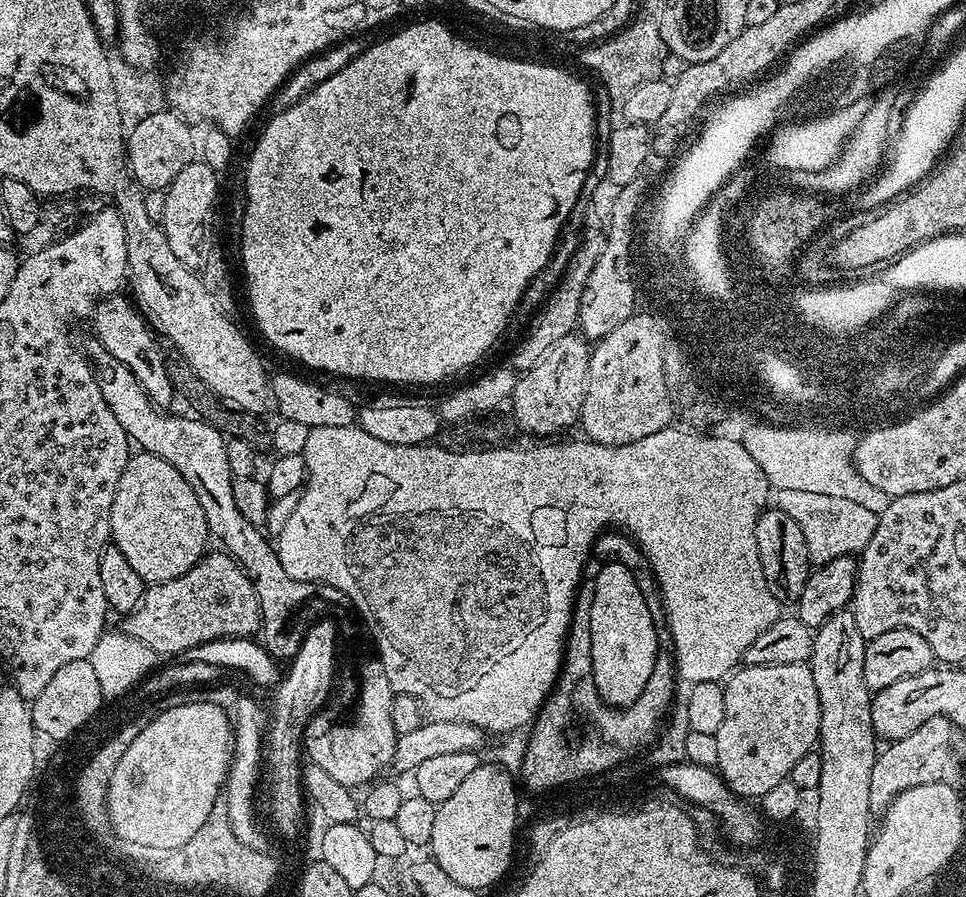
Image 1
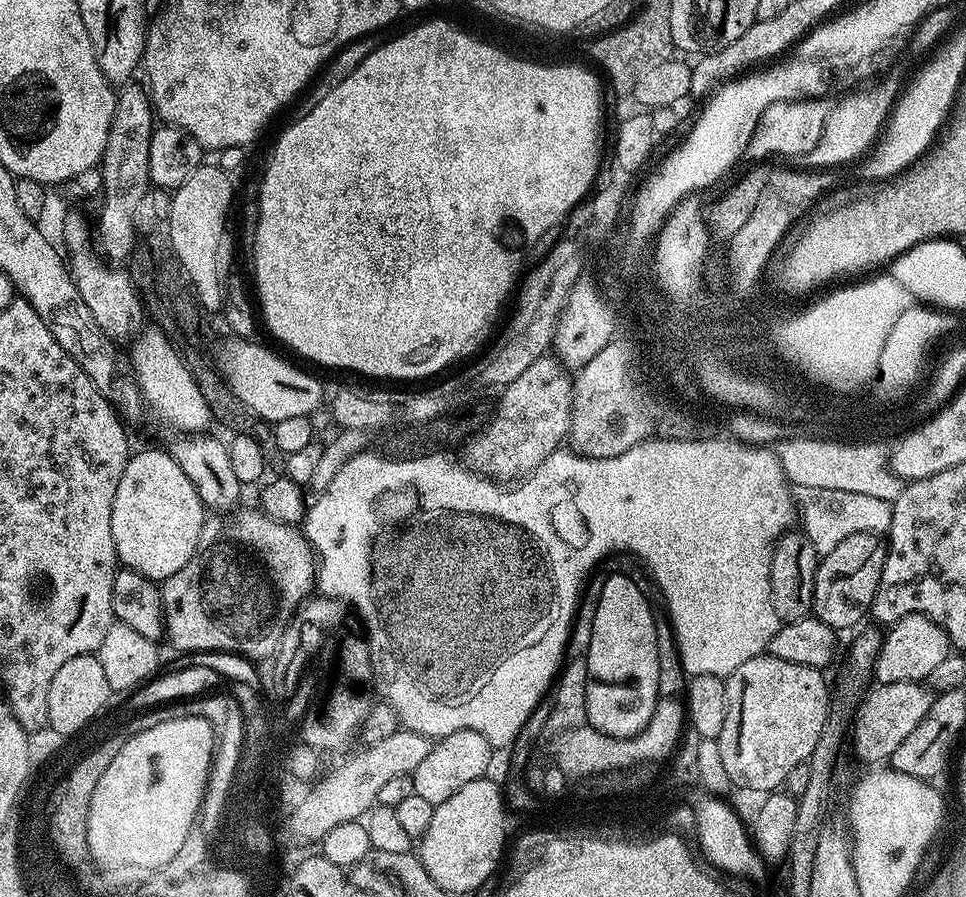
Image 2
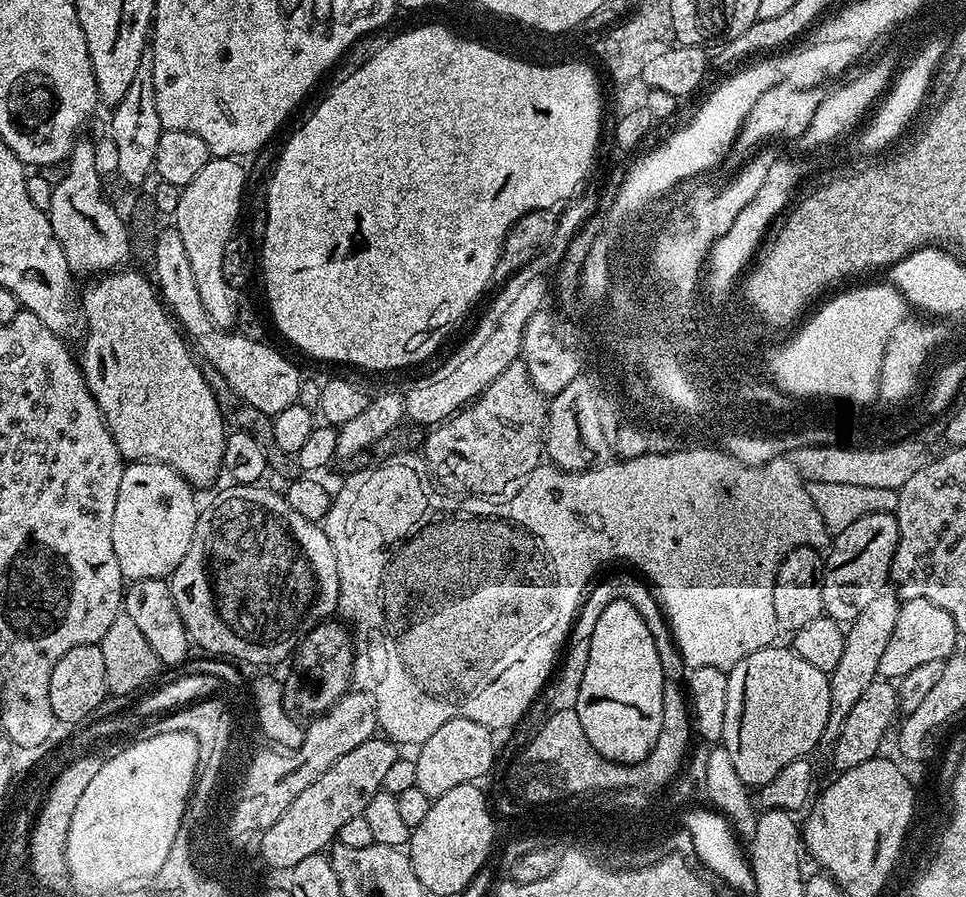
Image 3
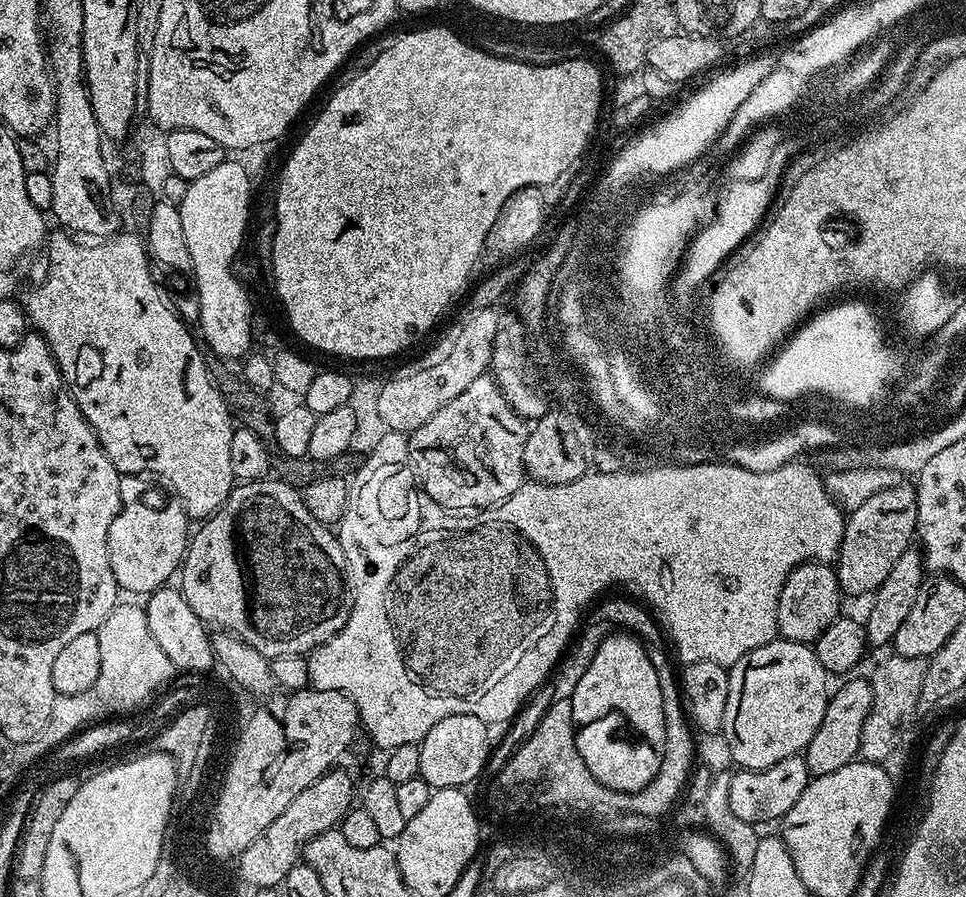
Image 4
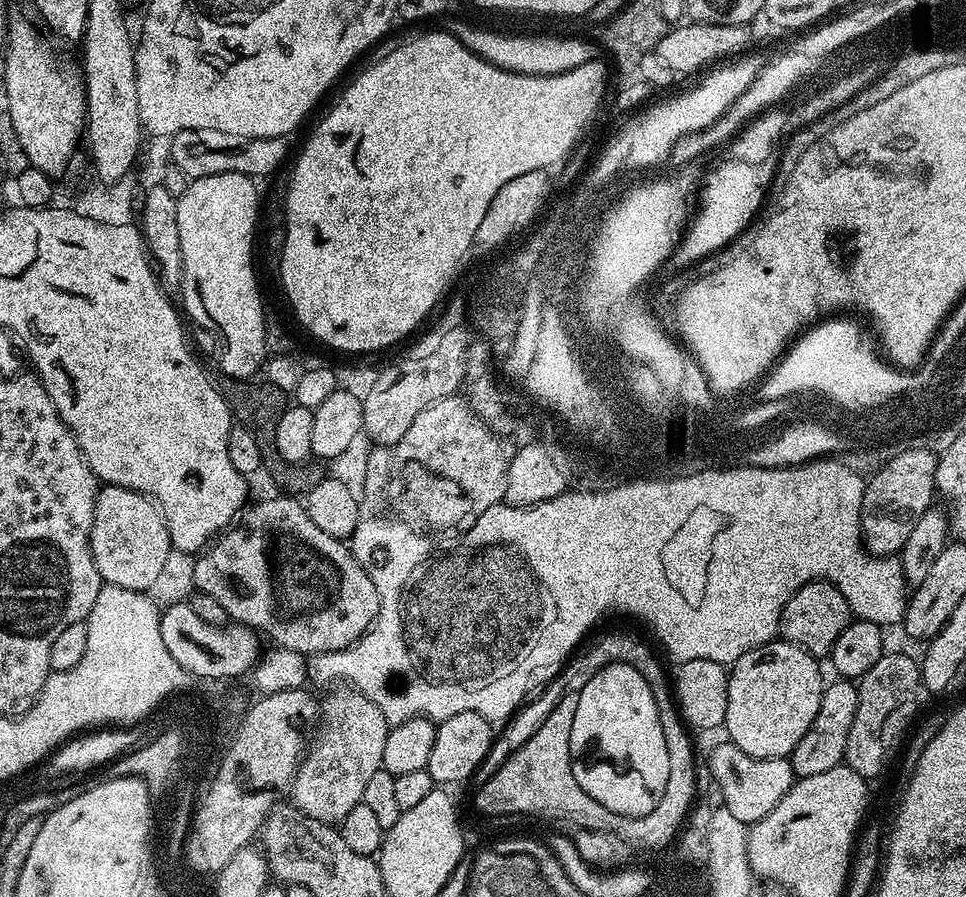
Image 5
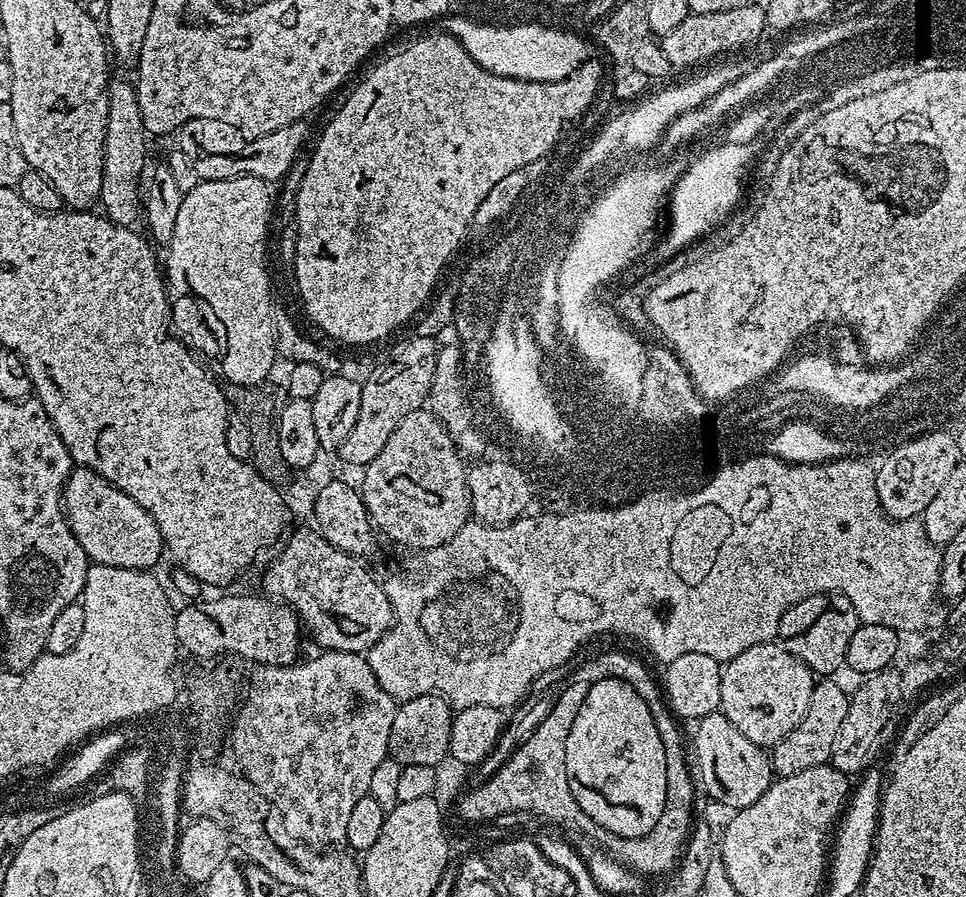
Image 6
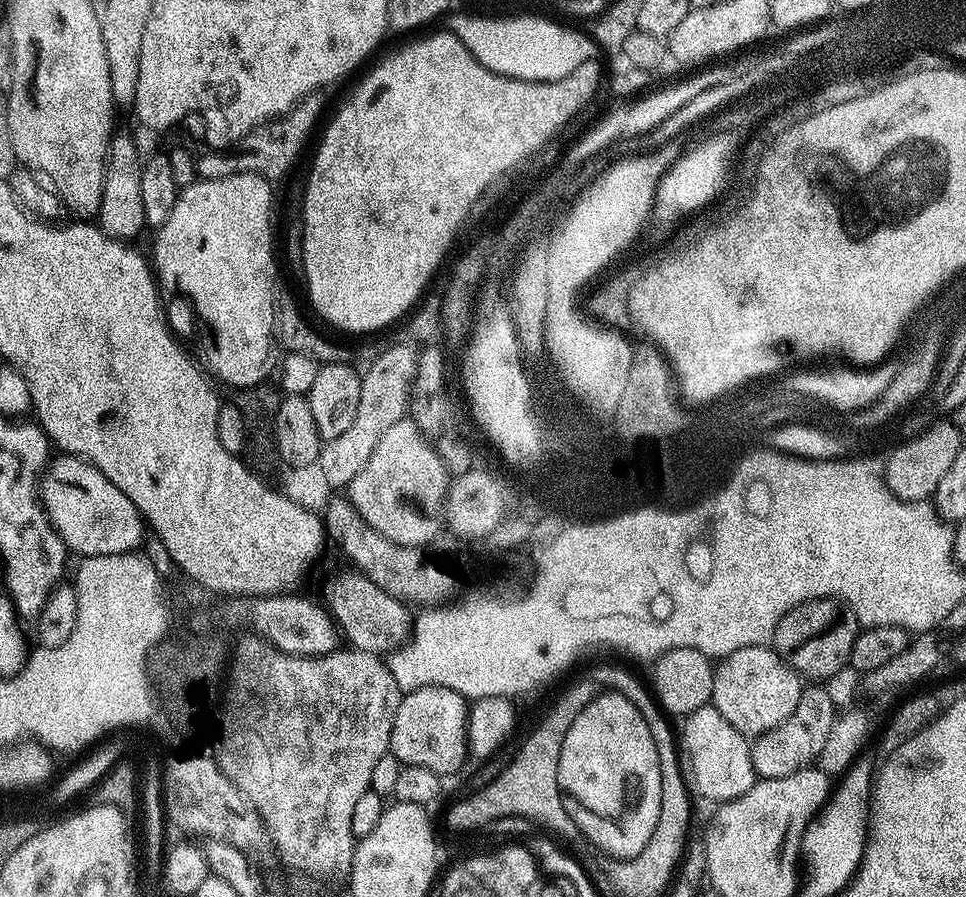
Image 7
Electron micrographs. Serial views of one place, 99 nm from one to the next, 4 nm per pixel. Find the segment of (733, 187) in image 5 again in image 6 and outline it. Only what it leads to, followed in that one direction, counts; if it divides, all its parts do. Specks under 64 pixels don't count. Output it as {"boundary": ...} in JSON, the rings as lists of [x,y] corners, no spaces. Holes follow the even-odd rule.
{"boundary":[[[725,142],[719,144],[720,146],[706,152],[704,150],[697,155],[685,172],[677,177],[668,198],[668,208],[670,206],[668,232],[663,238],[661,235],[646,258],[651,267],[663,267],[671,263],[675,256],[724,223],[739,207],[758,154],[752,144],[738,145]]]}

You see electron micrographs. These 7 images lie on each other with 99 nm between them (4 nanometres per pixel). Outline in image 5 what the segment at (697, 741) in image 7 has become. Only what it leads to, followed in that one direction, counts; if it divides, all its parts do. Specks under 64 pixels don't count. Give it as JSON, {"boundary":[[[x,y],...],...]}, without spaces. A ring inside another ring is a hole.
{"boundary":[[[730,742],[723,743],[713,750],[712,757],[708,760],[712,780],[716,783],[721,798],[724,799],[721,800],[723,807],[728,808],[730,814],[738,818],[738,822],[754,825],[762,818],[766,818],[766,814],[770,814],[770,810],[774,810],[774,806],[778,806],[780,799],[792,788],[794,783],[792,761],[788,758],[759,760],[738,750],[738,746]]]}

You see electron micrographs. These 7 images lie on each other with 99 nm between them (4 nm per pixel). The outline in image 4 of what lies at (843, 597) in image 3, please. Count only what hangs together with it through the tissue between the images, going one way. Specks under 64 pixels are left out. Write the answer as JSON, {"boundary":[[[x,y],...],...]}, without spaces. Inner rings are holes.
{"boundary":[[[907,482],[882,490],[874,494],[874,498],[862,502],[862,506],[851,509],[844,525],[840,553],[834,561],[841,593],[865,597],[875,593],[882,582],[886,582],[894,562],[898,562],[898,558],[902,558],[904,551],[913,543],[917,518],[916,490]]]}

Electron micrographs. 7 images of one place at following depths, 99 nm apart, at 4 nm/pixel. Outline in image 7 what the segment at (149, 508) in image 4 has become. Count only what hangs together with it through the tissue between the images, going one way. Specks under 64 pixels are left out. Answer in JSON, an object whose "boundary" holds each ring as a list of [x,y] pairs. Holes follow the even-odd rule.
{"boundary":[[[60,454],[60,457],[49,459],[42,475],[38,480],[38,500],[42,505],[45,516],[52,529],[60,536],[65,549],[80,552],[81,557],[85,556],[104,556],[114,552],[127,552],[141,547],[142,537],[140,538],[140,524],[142,517],[140,511],[106,478],[99,470],[86,460],[81,460],[79,456],[69,456]]]}

